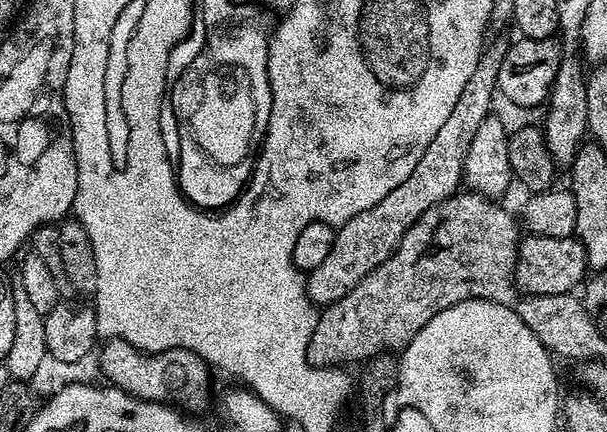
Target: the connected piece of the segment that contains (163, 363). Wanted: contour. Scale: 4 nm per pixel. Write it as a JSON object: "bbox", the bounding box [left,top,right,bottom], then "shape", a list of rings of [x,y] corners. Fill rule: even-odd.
{"bbox":[97,339,213,413],"shape":[[[124,339],[106,340],[102,347],[97,355],[102,378],[107,378],[104,380],[110,386],[118,387],[120,391],[135,395],[138,399],[174,405],[187,413],[199,413],[195,411],[201,410],[211,395],[213,371],[205,360],[197,357],[197,353],[178,347],[153,355],[138,351]]]}

